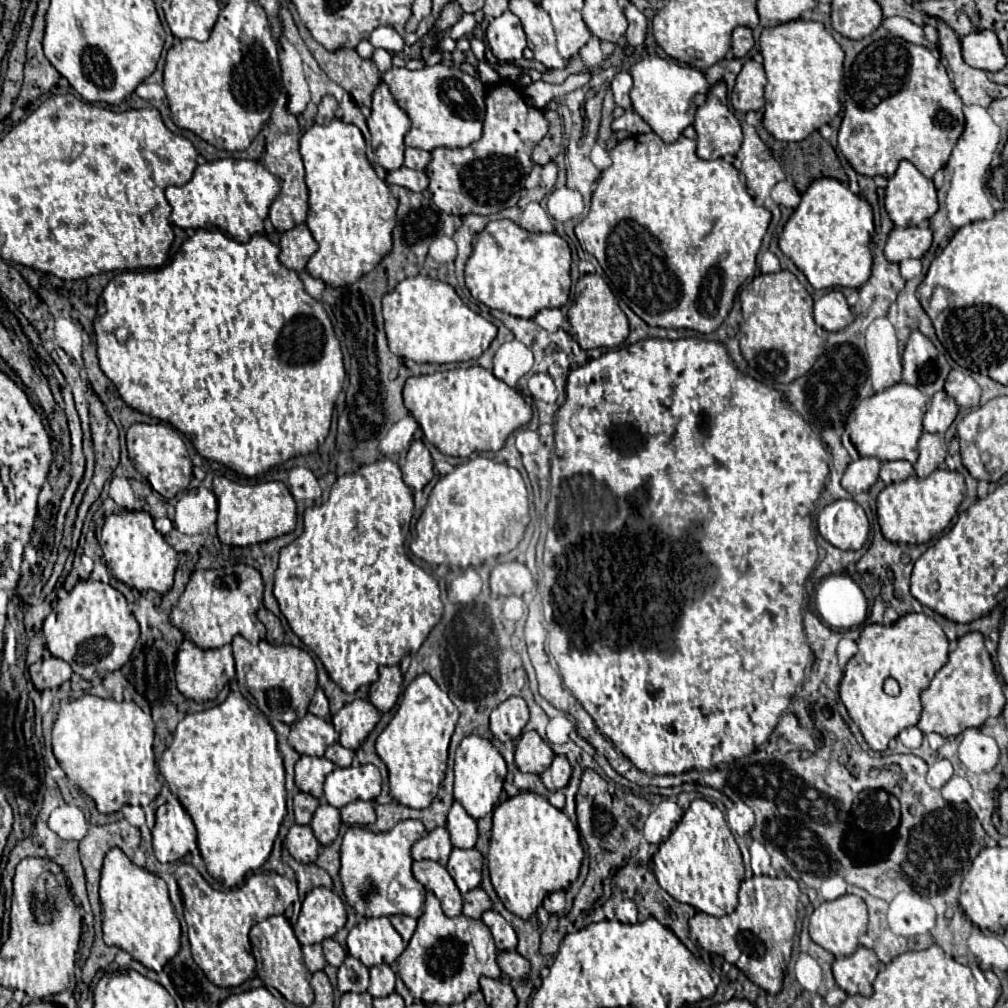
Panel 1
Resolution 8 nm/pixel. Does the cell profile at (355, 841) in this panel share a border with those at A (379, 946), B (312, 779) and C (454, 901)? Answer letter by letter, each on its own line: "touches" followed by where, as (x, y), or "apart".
A: touches (374, 917)
B: apart
C: touches (417, 879)

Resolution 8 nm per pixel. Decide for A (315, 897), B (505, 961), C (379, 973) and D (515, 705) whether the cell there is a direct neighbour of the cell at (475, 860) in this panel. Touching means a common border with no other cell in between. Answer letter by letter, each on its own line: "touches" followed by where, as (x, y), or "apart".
A: apart
B: apart
C: apart
D: apart

